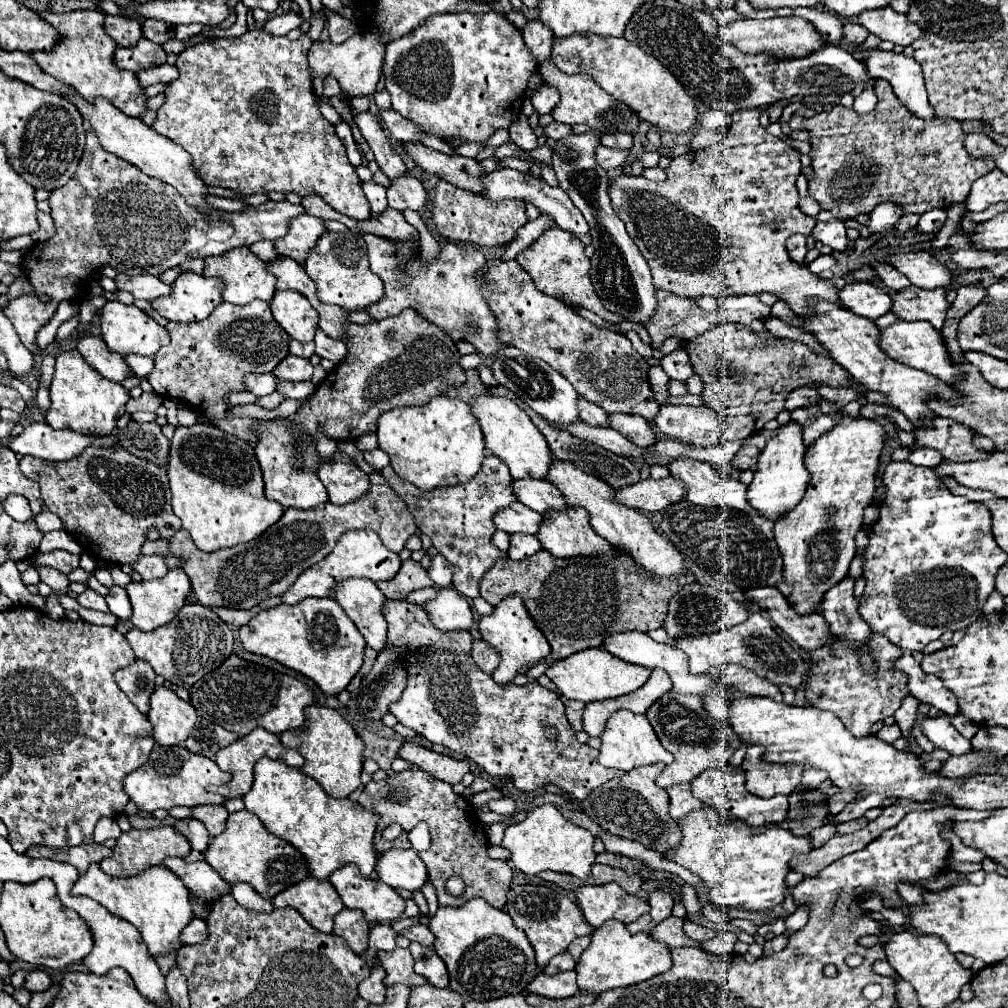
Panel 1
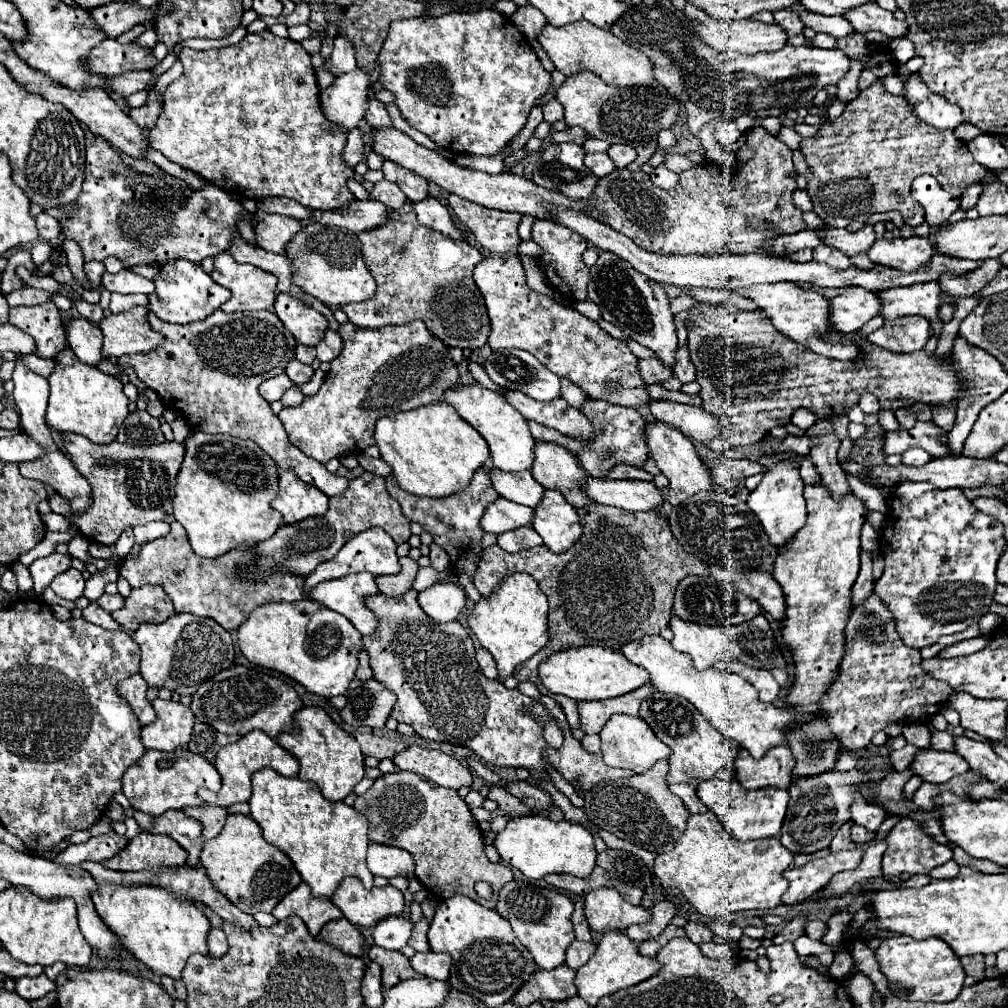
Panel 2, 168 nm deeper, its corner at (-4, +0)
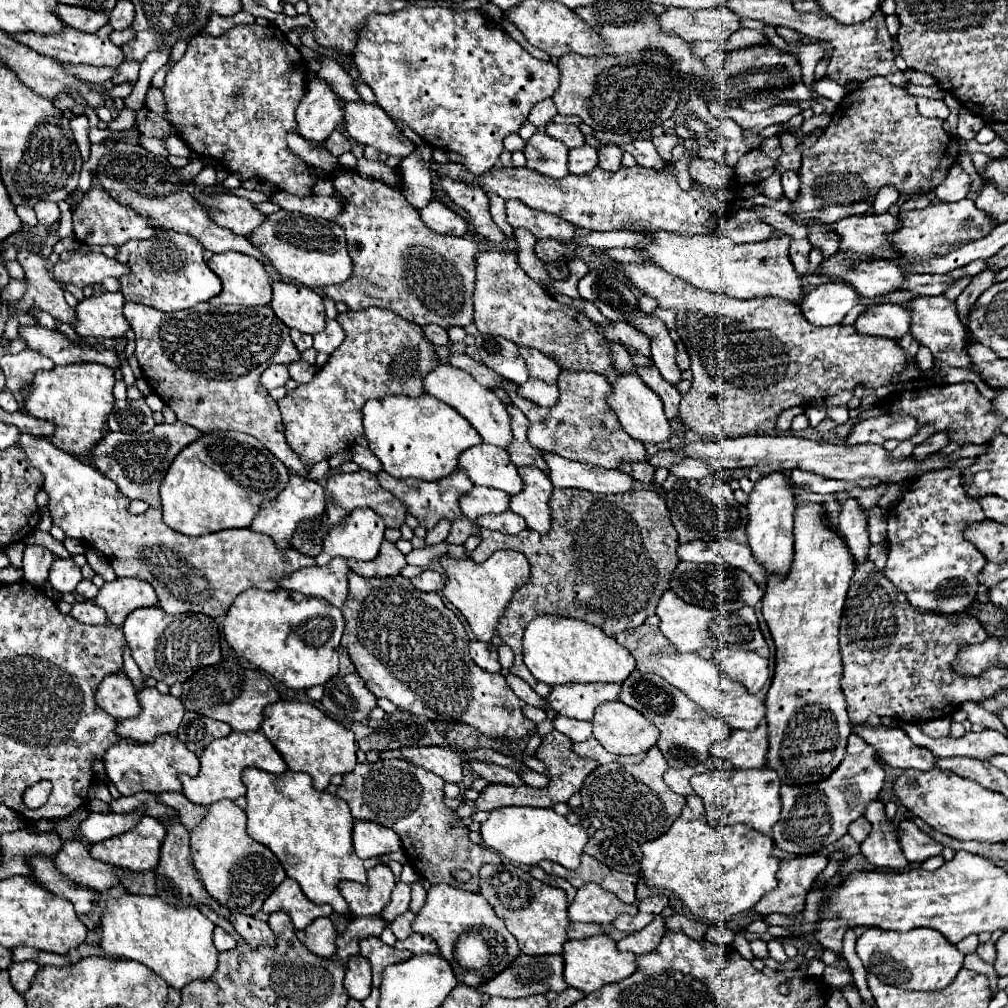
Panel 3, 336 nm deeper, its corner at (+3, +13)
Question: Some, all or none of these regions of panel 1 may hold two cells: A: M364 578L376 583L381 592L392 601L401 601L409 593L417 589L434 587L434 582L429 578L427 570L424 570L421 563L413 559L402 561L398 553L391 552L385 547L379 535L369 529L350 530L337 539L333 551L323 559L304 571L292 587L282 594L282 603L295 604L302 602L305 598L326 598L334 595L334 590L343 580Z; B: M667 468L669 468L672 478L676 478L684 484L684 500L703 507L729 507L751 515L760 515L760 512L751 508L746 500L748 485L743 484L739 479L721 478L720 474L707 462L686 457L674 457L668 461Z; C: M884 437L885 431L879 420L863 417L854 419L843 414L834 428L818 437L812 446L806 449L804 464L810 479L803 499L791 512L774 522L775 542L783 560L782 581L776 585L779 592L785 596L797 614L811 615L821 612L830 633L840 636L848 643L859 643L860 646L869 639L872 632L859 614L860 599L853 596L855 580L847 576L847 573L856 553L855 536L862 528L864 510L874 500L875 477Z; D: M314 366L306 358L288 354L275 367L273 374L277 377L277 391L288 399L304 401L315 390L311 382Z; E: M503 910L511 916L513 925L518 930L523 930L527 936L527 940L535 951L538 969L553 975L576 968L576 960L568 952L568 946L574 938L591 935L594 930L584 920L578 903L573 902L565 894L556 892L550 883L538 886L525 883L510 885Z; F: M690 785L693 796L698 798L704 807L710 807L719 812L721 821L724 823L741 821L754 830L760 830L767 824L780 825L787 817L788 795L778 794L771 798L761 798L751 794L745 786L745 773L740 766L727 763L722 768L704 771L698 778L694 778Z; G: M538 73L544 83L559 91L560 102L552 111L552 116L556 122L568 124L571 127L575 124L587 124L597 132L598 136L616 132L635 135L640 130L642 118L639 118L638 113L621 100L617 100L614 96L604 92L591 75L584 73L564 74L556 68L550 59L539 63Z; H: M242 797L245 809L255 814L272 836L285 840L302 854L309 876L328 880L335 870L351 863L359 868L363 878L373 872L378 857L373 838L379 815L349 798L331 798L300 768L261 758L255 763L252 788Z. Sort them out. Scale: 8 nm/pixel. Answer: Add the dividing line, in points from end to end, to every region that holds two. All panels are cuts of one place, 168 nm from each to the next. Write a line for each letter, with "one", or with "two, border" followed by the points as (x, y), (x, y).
A: two, border (402, 561), (392, 577), (376, 583)
B: one
C: two, border (846, 576), (824, 594), (820, 605), (821, 611)
D: two, border (278, 379), (294, 381), (310, 381)
E: two, border (567, 951), (565, 950), (555, 955), (541, 970)
F: one
G: one
H: one

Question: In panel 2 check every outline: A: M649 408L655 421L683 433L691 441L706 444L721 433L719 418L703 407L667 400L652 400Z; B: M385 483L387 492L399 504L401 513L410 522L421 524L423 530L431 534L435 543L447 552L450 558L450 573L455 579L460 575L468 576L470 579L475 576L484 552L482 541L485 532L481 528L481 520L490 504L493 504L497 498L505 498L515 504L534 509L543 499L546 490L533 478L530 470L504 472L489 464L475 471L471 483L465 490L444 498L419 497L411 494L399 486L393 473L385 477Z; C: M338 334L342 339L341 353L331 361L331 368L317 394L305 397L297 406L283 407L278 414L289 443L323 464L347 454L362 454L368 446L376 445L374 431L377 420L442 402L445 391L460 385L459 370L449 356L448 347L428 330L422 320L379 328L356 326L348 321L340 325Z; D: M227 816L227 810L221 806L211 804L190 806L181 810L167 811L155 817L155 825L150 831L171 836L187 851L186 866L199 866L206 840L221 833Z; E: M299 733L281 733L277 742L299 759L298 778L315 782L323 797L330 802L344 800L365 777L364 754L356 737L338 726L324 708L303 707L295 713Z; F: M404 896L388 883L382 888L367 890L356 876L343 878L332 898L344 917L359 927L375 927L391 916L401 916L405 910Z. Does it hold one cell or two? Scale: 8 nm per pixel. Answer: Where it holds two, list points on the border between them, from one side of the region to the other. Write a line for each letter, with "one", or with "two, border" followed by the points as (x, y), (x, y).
A: one
B: two, border (492, 467), (489, 470), (489, 477), (494, 490), (500, 497)
C: one
D: two, border (182, 811), (194, 817), (201, 824), (201, 834), (205, 841)
E: one
F: one

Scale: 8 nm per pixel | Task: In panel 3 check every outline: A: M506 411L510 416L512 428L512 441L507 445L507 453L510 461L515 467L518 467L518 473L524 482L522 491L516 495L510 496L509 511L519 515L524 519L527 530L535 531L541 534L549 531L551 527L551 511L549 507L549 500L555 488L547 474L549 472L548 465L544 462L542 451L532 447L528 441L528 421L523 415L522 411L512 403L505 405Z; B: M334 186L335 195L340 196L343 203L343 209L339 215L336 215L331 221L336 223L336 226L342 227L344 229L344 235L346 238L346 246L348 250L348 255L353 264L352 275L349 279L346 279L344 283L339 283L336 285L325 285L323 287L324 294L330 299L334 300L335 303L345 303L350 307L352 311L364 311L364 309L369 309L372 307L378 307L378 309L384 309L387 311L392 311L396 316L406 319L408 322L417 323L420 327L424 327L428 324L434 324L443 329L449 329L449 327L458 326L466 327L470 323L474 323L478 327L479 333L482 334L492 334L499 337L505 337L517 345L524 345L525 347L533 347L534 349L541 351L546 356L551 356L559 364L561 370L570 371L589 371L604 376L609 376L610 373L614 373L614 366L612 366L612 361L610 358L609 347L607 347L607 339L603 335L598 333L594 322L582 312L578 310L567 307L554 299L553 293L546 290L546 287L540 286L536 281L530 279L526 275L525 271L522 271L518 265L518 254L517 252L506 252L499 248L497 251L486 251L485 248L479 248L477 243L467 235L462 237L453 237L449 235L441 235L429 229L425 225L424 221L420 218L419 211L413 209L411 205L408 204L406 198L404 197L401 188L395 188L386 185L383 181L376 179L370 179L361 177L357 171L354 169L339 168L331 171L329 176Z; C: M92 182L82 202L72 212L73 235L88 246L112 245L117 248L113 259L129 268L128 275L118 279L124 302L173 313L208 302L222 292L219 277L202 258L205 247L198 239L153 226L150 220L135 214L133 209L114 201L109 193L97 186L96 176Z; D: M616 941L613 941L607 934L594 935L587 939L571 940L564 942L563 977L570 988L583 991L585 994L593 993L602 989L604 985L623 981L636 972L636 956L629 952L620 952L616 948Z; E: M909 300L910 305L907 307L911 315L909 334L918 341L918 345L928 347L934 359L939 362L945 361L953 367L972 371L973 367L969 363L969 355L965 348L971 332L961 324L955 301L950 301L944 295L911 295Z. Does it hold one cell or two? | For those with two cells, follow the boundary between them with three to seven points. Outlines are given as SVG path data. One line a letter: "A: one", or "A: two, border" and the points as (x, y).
A: two, border (518, 467), (529, 464), (541, 469), (546, 474)
B: two, border (482, 248), (475, 256), (475, 282), (472, 294), (473, 321)
C: two, border (157, 228), (153, 237), (127, 240), (116, 247)
D: one
E: one

